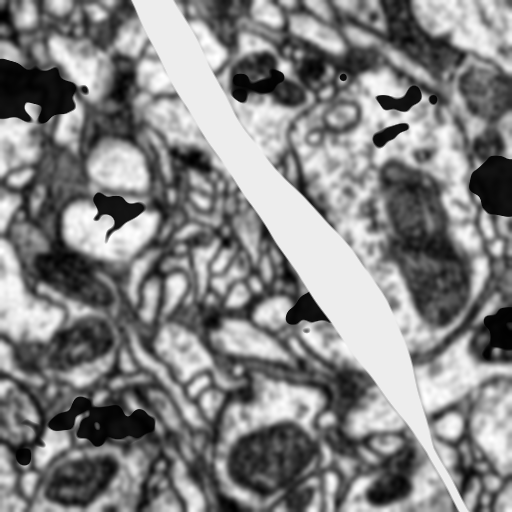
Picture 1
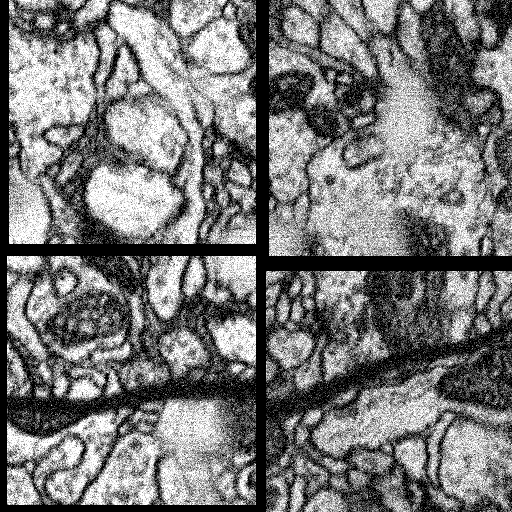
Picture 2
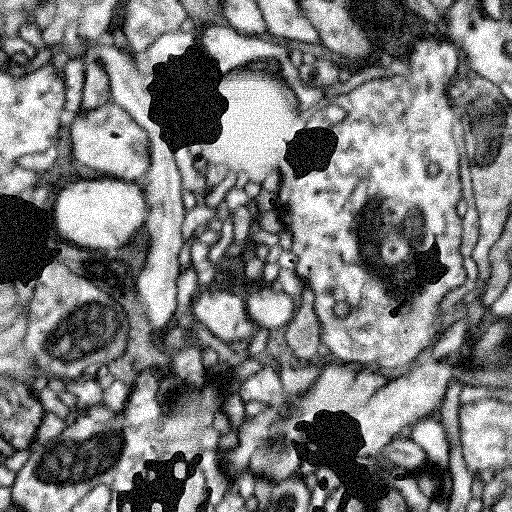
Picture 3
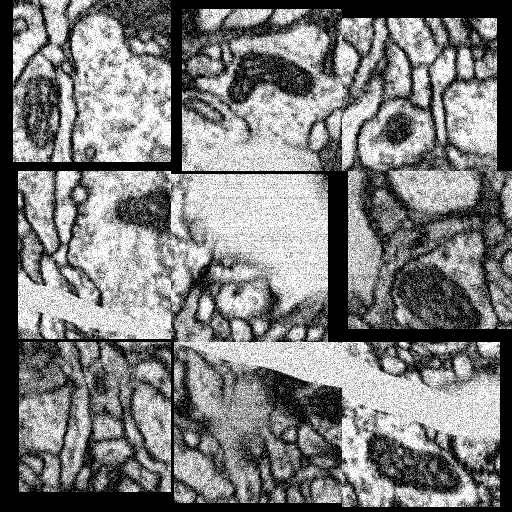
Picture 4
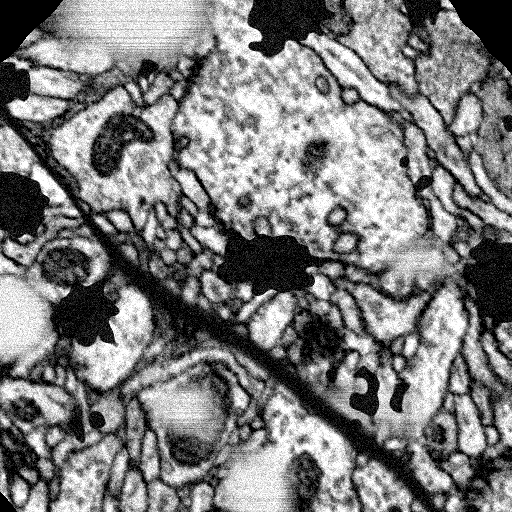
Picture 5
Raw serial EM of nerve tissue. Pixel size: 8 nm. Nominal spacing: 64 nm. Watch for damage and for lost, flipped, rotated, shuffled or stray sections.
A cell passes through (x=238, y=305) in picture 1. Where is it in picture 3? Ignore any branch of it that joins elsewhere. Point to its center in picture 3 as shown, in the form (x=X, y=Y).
(x=254, y=273)

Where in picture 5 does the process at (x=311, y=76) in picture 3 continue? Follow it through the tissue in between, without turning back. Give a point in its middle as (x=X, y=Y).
(x=163, y=85)

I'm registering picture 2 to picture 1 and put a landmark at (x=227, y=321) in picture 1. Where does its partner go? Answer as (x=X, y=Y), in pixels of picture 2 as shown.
(x=243, y=329)

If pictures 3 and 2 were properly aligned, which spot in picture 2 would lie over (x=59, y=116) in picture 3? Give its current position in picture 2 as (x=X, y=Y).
(x=90, y=91)

